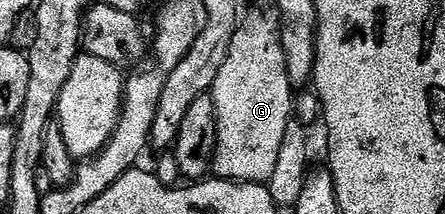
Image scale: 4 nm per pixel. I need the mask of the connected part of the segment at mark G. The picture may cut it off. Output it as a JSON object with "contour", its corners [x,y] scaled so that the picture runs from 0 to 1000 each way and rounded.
{"contour":[[[533,136],[517,201],[517,257],[508,257],[472,439],[485,505],[481,808],[508,846],[602,855],[622,776],[627,673],[661,547],[661,402],[643,332],[627,168],[582,173],[553,136]]]}

